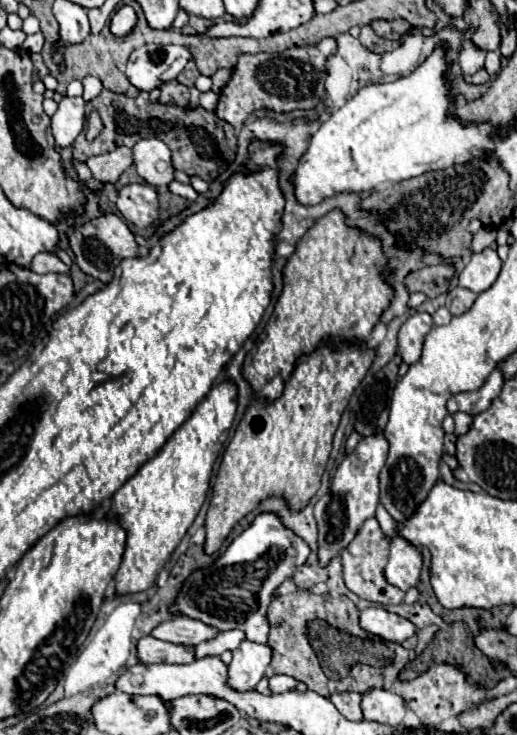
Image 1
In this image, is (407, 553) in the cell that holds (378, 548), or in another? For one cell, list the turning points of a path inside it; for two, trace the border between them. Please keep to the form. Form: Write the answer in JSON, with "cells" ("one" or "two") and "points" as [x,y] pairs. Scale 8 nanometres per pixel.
{"cells":"two","points":[[375,517],[382,527],[383,533],[389,539],[389,560],[384,570],[384,576],[388,582],[391,582],[405,593]]}

